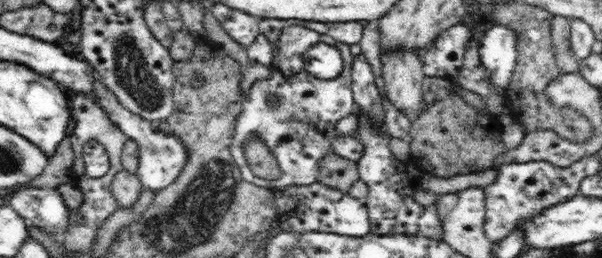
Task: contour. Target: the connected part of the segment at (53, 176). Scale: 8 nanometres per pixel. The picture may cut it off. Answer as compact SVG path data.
M63 144L57 147L41 175L28 182L30 188L57 189L62 184L72 182L74 157L72 146Z

